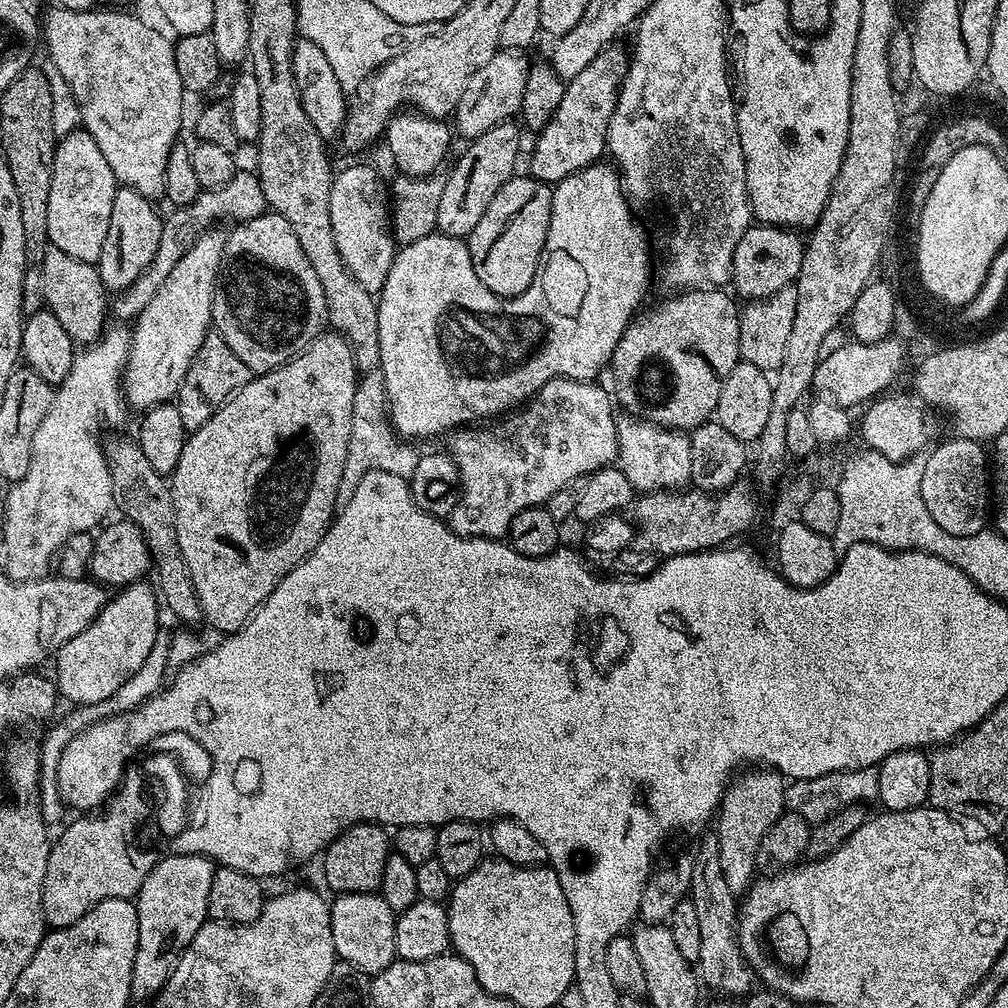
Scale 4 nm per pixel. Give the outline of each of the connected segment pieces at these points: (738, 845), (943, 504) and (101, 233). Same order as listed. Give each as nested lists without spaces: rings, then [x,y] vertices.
[[[744,770],[729,783],[724,797],[720,799],[719,809],[714,817],[714,835],[718,838],[722,875],[726,877],[726,883],[732,892],[743,894],[752,887],[758,872],[758,846],[766,830],[770,830],[770,826],[774,826],[774,822],[778,822],[778,818],[786,811],[785,787],[785,777],[775,770]]]
[[[954,436],[951,437],[952,440],[948,440],[942,444],[937,443],[930,451],[929,454],[925,457],[924,468],[922,474],[922,502],[926,502],[926,510],[930,510],[930,518],[934,518],[934,522],[938,522],[938,526],[942,526],[942,530],[946,530],[946,534],[958,534],[959,536],[973,536],[979,532],[985,531],[987,522],[990,520],[990,462],[988,459],[987,451],[984,452],[985,448],[979,441],[972,439],[962,439],[960,437]]]
[[[75,130],[59,137],[50,178],[50,211],[46,213],[49,245],[70,254],[70,257],[80,262],[95,265],[102,254],[102,242],[106,242],[106,230],[110,230],[110,210],[114,207],[117,187],[114,170],[110,170],[102,150],[98,150],[98,142],[94,142],[88,132]]]

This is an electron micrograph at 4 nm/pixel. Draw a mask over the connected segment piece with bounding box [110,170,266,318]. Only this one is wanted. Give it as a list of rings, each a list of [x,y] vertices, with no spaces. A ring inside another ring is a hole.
[[[244,170],[237,171],[230,182],[219,185],[215,190],[201,191],[200,197],[193,204],[187,204],[181,208],[173,207],[172,213],[163,217],[164,225],[162,226],[162,238],[158,242],[158,254],[154,254],[150,266],[142,270],[142,274],[136,281],[123,292],[115,293],[110,304],[111,311],[113,313],[116,311],[120,316],[132,318],[142,310],[146,310],[146,306],[150,306],[150,298],[158,294],[162,282],[174,270],[178,258],[182,258],[190,250],[190,246],[194,246],[194,242],[203,232],[215,229],[216,220],[243,222],[251,216],[261,216],[265,210],[266,205],[259,175],[255,171],[244,172]]]

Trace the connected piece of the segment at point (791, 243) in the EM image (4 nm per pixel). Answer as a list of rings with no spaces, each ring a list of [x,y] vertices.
[[[753,223],[746,234],[742,234],[732,259],[730,284],[736,287],[735,295],[745,296],[743,299],[748,302],[764,300],[778,290],[795,285],[802,270],[805,243],[799,231],[775,224]]]

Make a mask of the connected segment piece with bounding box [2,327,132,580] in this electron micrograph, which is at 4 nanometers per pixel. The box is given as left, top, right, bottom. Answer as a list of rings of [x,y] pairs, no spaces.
[[[127,327],[111,328],[96,343],[87,345],[73,355],[70,374],[66,374],[61,384],[55,385],[50,410],[46,410],[46,418],[42,418],[34,434],[34,446],[30,446],[30,470],[26,470],[23,478],[9,487],[3,501],[5,556],[2,572],[12,580],[38,580],[49,575],[54,557],[66,538],[79,532],[92,532],[93,525],[99,525],[105,519],[103,516],[108,508],[113,507],[105,445],[100,444],[96,435],[100,432],[100,424],[120,424],[124,420],[126,401],[122,377],[128,366],[132,334]]]

